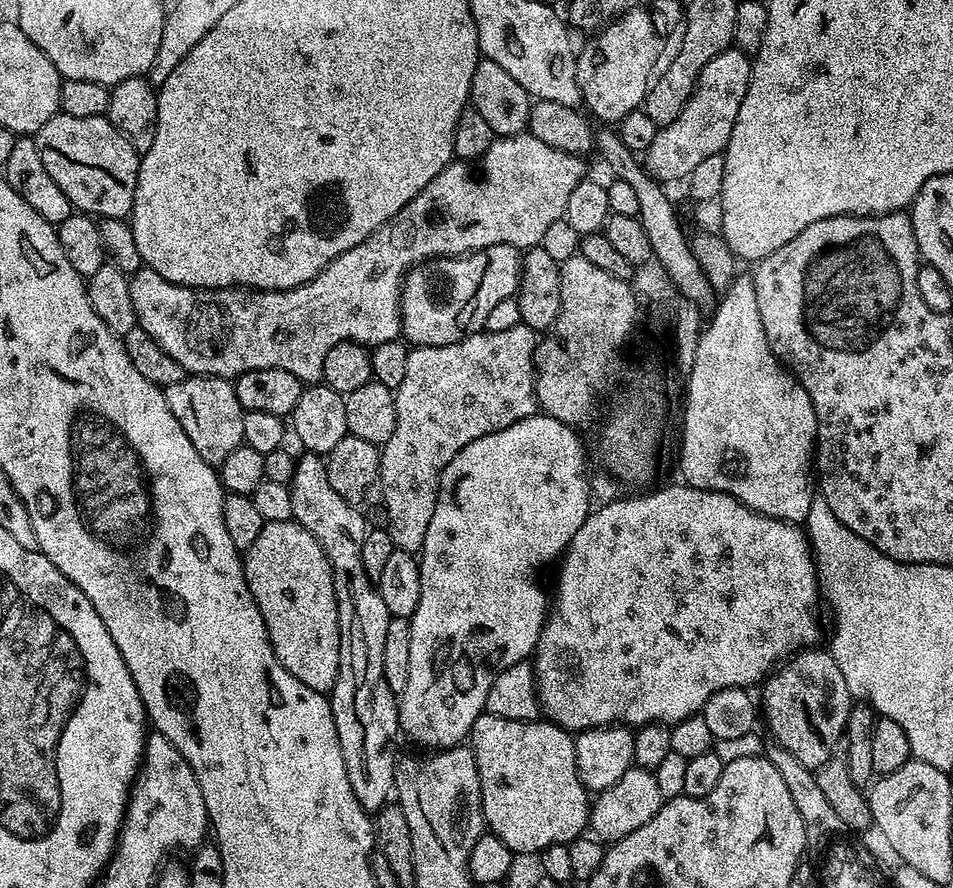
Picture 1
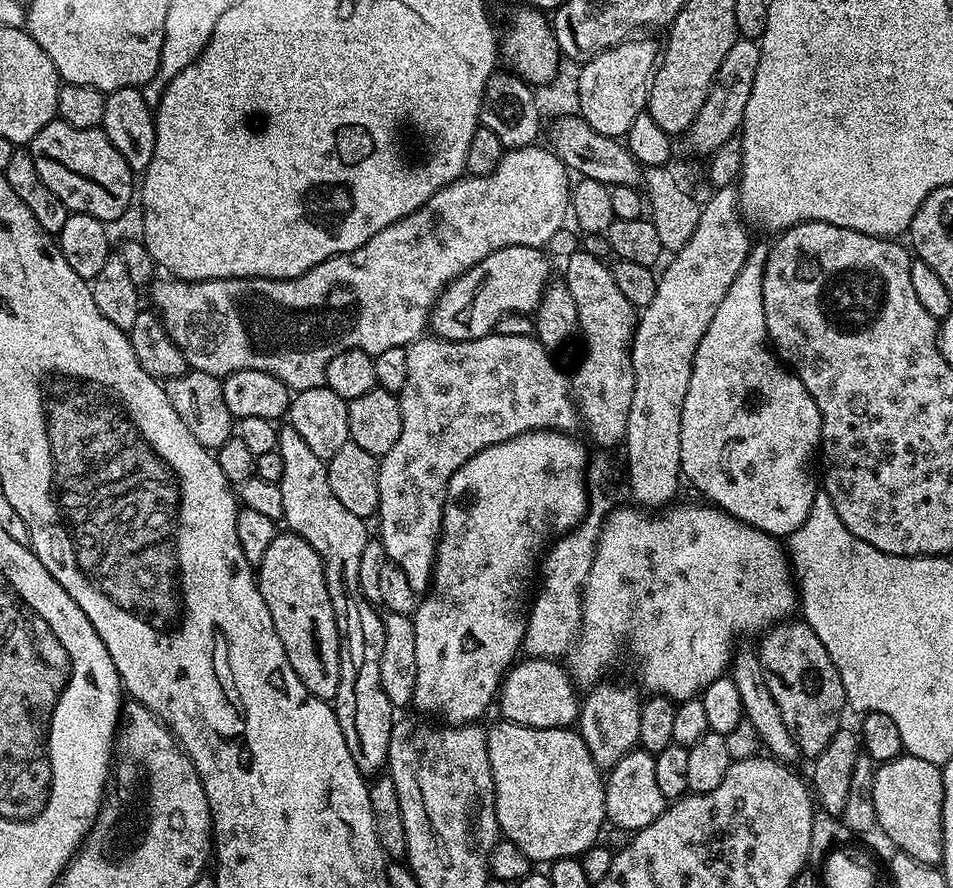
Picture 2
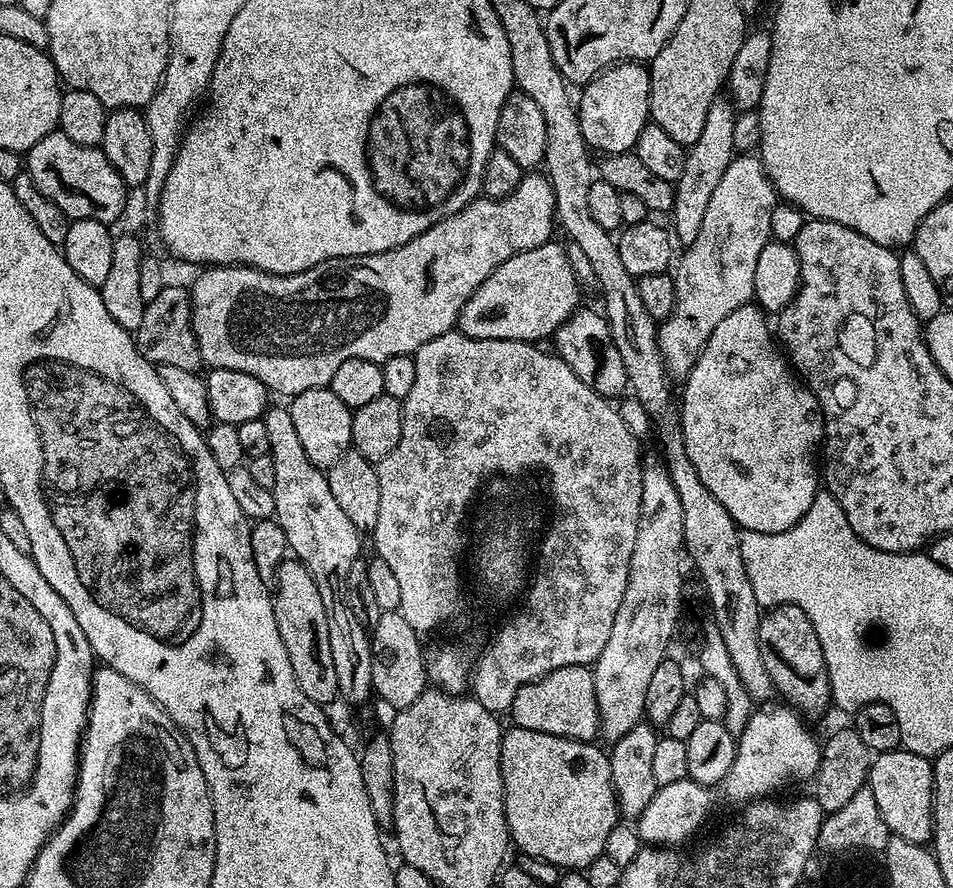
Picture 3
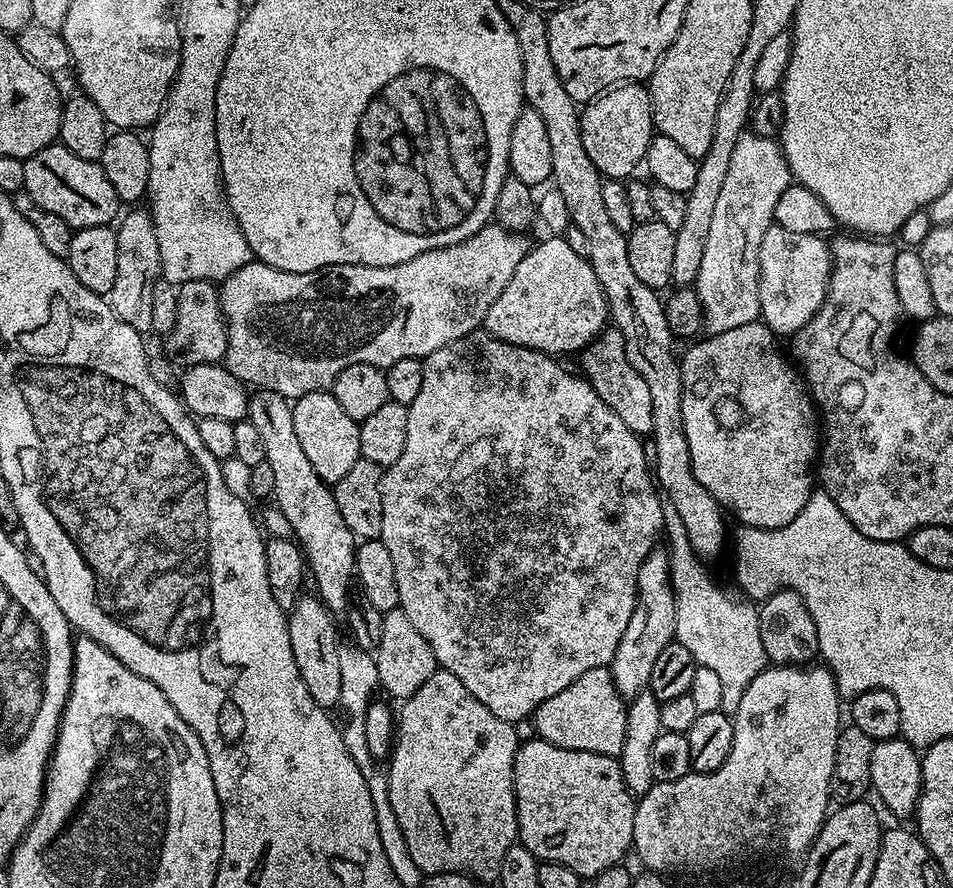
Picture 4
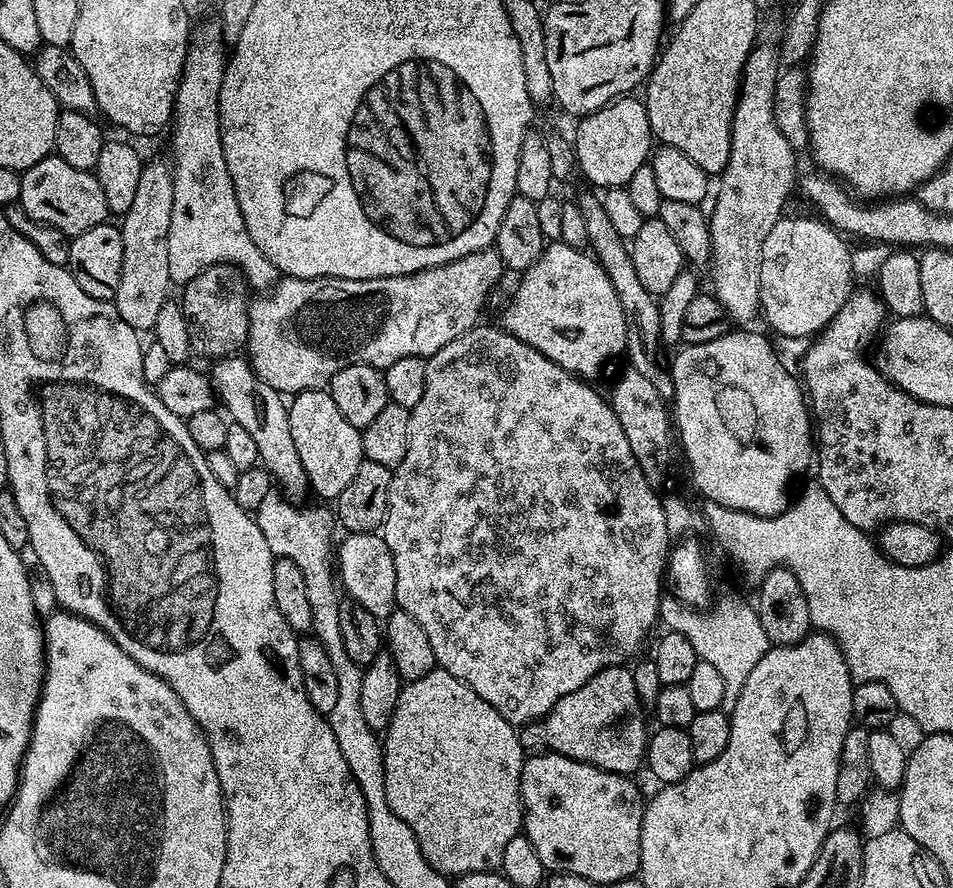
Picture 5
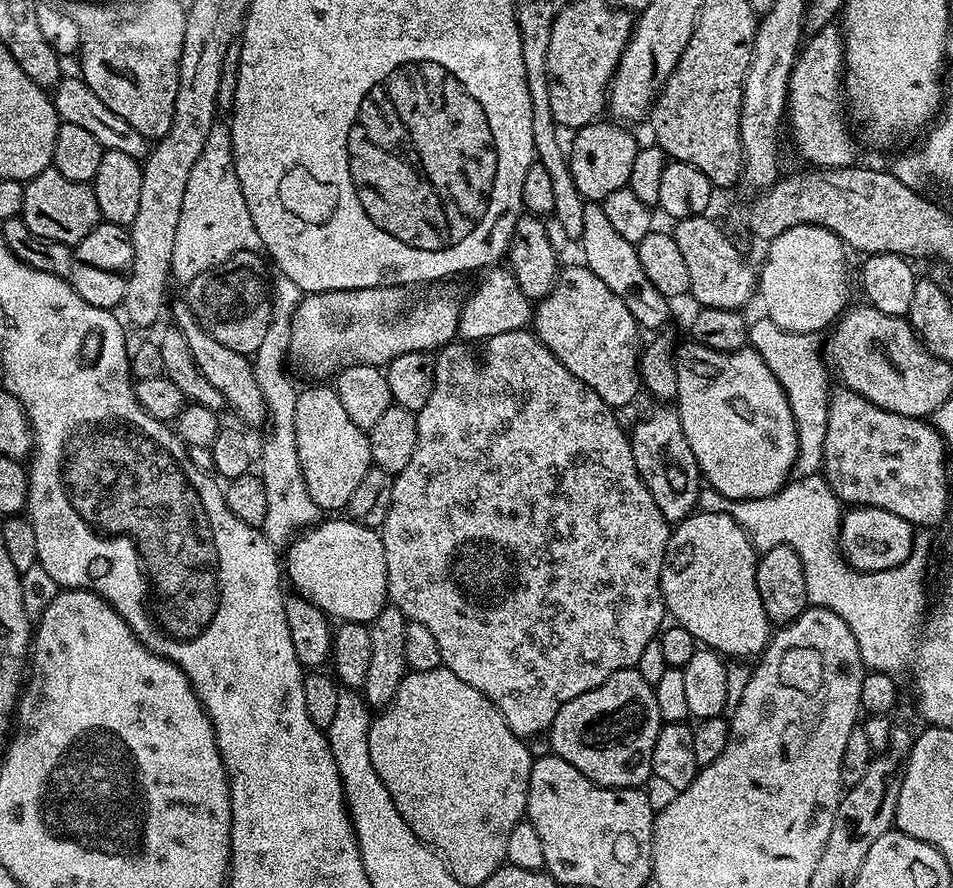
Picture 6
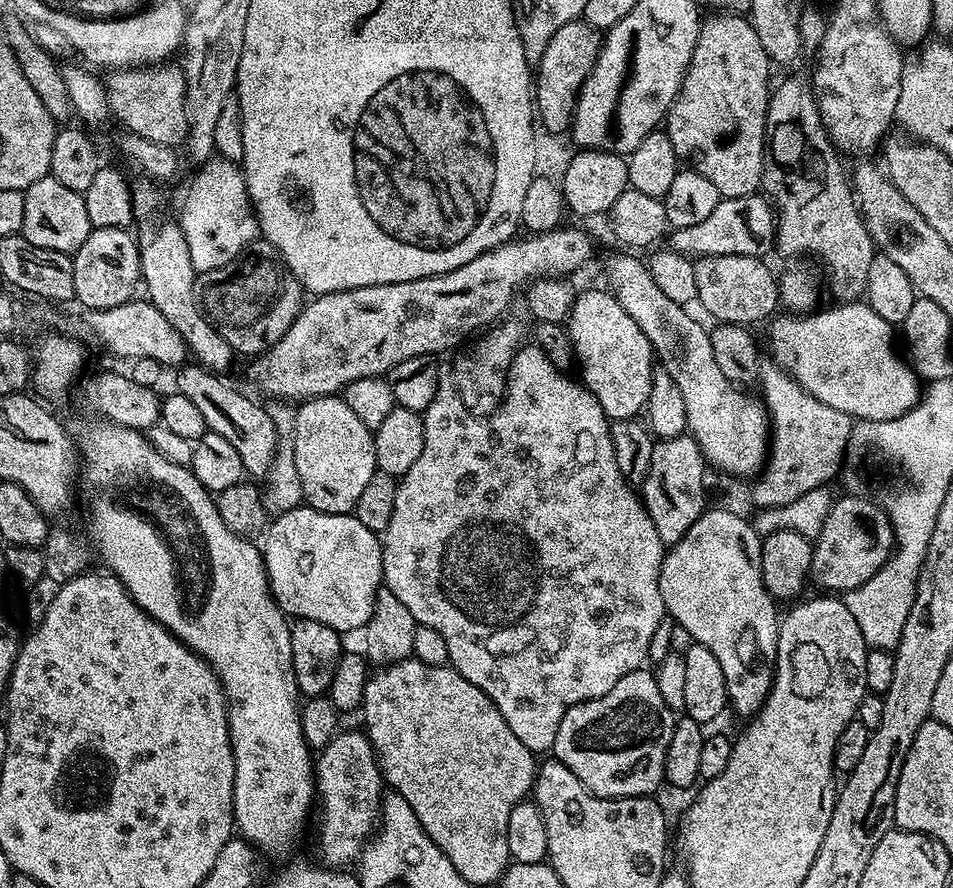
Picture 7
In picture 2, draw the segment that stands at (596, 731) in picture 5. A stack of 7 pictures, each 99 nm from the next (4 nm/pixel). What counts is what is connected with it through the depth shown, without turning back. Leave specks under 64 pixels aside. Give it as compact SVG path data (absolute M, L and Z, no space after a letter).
M524 658L513 663L500 681L499 715L503 719L531 728L572 728L577 723L581 697L576 697L577 685L563 663L555 659Z

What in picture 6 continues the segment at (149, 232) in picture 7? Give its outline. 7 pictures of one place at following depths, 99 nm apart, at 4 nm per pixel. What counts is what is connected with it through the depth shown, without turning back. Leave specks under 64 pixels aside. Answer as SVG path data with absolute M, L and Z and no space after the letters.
M180 302L173 308L171 305L170 316L171 312L173 318L176 319L173 320L175 327L180 329L180 333L184 335L186 342L190 345L190 354L194 354L194 362L202 378L206 378L206 382L213 384L222 393L225 405L229 409L232 407L232 412L241 420L239 421L241 425L263 425L268 419L268 407L262 398L262 386L258 386L258 378L252 369L251 359L230 350L230 346L218 342L218 338L209 334L208 329L196 319L196 315L193 314L187 303Z

